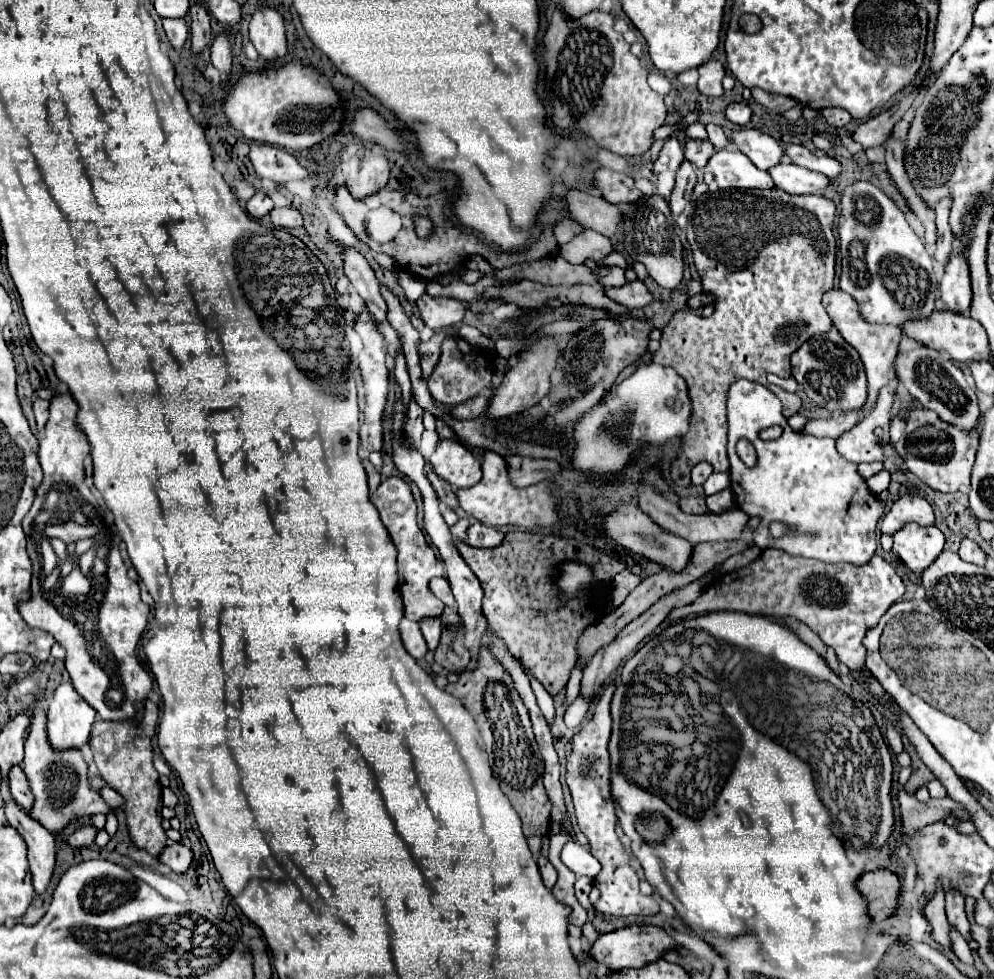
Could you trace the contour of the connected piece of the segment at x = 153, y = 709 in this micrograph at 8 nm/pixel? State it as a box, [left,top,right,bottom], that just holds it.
[91,700,167,858]

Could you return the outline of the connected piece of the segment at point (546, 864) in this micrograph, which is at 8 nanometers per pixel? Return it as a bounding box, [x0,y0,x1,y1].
[537,856,557,888]

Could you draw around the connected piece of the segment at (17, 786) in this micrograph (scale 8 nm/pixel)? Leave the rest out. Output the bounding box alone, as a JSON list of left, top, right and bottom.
[7,766,33,810]

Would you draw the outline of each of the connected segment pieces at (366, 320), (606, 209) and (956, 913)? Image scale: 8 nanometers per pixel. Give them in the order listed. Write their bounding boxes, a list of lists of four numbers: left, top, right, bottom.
[[355,304,389,452],[565,188,621,236],[945,890,971,942]]

